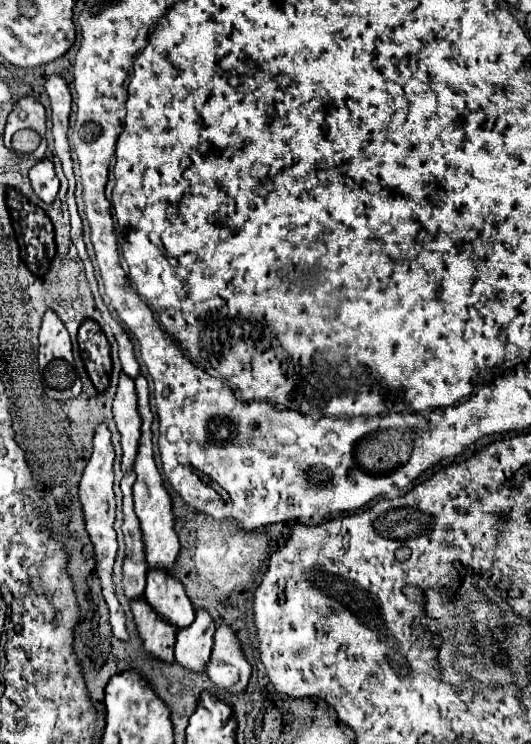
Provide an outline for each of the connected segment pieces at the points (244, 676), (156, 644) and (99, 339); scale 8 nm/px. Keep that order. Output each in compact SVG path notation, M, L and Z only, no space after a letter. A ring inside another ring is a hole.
M221 624L217 628L215 646L205 670L219 688L229 692L245 690L251 676L251 664L247 662L241 642L229 624Z
M143 596L131 602L131 610L135 616L139 636L143 638L145 650L165 662L173 662L175 660L173 648L175 648L175 636L177 636L177 630L173 628L173 624L167 624L167 620L163 620L147 604L147 600L143 600Z
M85 320L81 324L79 346L81 346L81 358L85 362L91 382L99 392L103 392L103 388L109 386L111 354L109 354L109 342L95 320Z

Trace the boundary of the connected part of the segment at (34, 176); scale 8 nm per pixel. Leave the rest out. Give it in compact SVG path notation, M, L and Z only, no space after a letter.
M43 158L39 160L31 170L29 170L29 180L33 184L33 190L35 194L51 204L59 192L59 178L55 176L55 170L53 170L53 162Z

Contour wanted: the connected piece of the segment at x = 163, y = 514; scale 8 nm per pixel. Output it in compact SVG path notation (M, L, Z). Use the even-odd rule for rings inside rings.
M137 376L135 378L135 388L137 388L137 396L139 396L139 414L143 418L143 426L141 426L141 440L139 440L139 452L137 452L137 460L135 460L135 472L137 472L137 480L133 484L133 498L135 498L135 512L137 518L141 522L141 530L143 530L143 540L145 540L145 556L147 556L147 564L151 568L165 568L171 570L175 564L175 558L179 554L179 538L175 532L175 518L173 518L173 504L171 504L171 496L163 486L163 478L155 466L153 460L153 444L151 444L151 422L153 422L153 414L149 408L149 388L147 388L147 380L145 376Z

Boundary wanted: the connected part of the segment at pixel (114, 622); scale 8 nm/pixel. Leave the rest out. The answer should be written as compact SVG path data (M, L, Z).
M101 422L95 428L95 436L93 436L93 454L85 466L81 484L79 484L79 498L83 504L83 512L85 512L85 524L87 524L87 532L95 544L95 558L97 558L97 574L103 586L103 596L107 600L109 612L111 612L111 628L113 634L119 640L129 640L129 632L125 626L125 612L123 606L119 604L117 596L115 596L115 584L113 584L113 564L115 564L115 556L117 556L117 536L113 530L113 522L115 522L115 494L113 494L113 458L115 458L115 450L111 444L111 430L107 428L105 422Z

